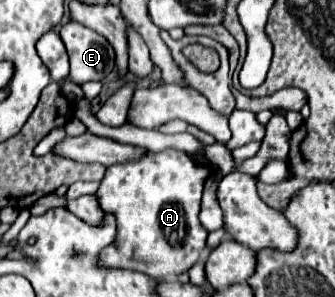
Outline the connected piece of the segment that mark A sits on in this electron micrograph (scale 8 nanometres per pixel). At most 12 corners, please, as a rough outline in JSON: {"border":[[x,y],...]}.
{"border":[[186,152],[110,166],[96,196],[118,230],[102,262],[188,272],[210,166]]}

